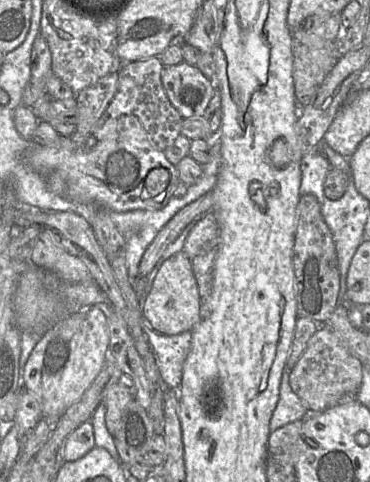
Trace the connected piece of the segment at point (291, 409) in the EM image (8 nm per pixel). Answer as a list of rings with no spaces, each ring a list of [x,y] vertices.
[[[283,370],[280,382],[279,399],[270,420],[270,431],[308,416],[305,403],[292,391],[289,383],[289,370]]]

